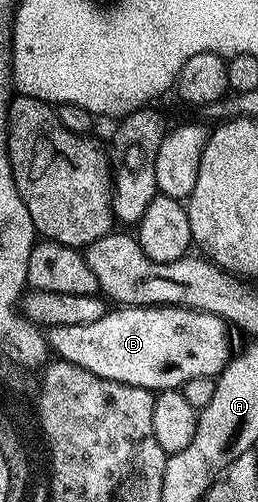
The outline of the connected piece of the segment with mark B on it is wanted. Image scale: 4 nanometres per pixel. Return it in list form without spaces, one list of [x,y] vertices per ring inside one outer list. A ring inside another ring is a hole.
[[[119,305],[107,309],[106,314],[92,324],[52,326],[45,331],[49,349],[53,353],[55,350],[61,361],[70,362],[80,371],[94,373],[109,381],[153,392],[179,389],[189,378],[214,378],[221,374],[232,357],[230,334],[231,327],[220,316],[189,310],[187,306]]]

